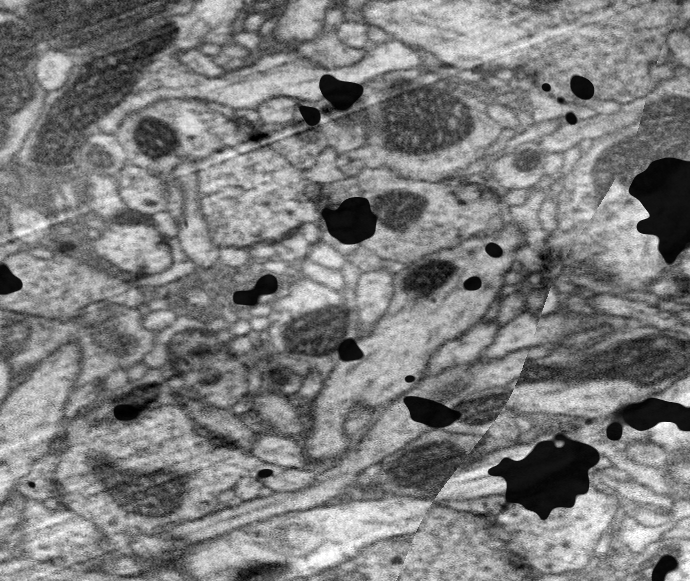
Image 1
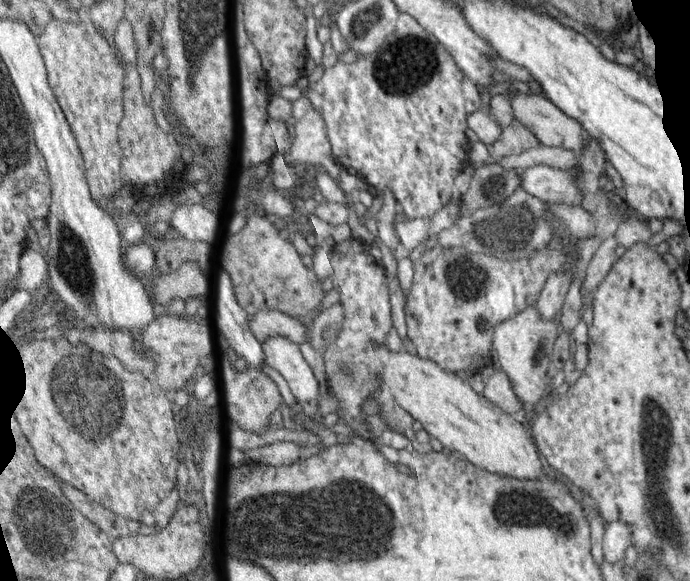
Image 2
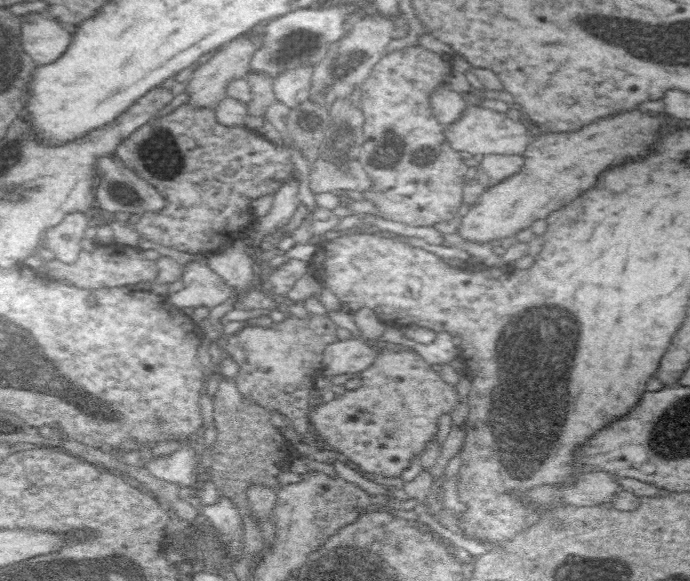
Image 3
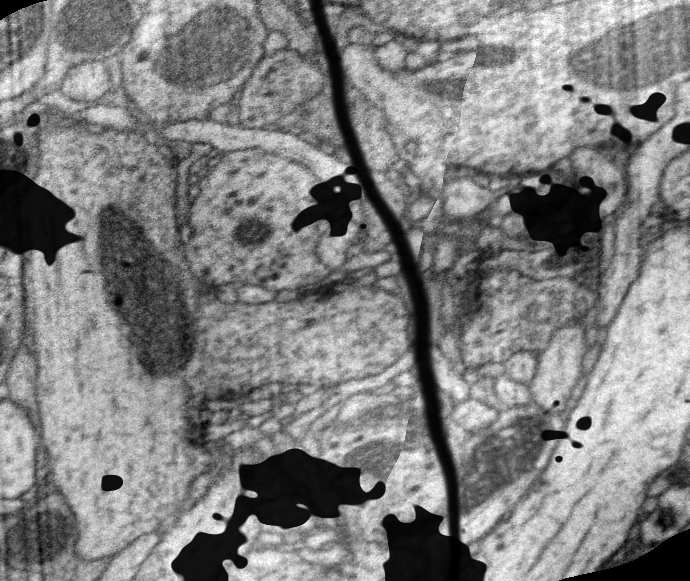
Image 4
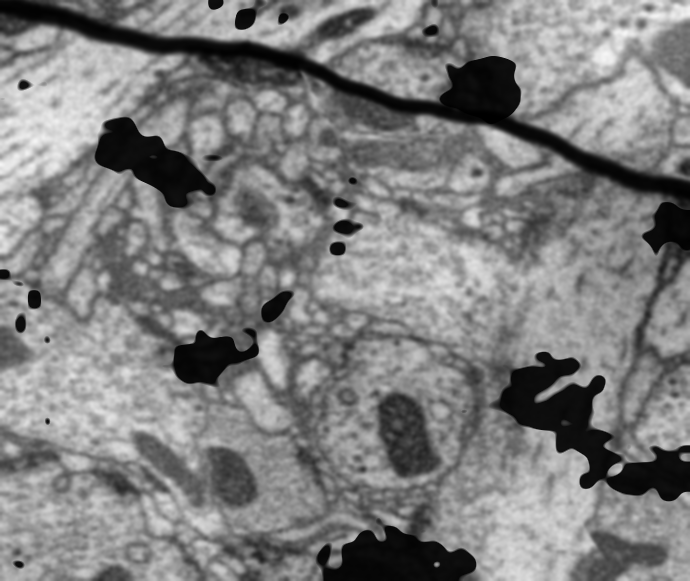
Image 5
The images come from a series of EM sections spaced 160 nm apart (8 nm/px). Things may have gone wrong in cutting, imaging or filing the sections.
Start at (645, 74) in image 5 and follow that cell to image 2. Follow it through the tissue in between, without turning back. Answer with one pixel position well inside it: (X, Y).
(486, 434)

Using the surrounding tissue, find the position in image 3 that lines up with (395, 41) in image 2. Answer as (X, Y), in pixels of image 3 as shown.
(142, 156)

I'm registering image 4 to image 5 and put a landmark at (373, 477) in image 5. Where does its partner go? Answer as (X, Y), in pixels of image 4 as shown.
(250, 155)

